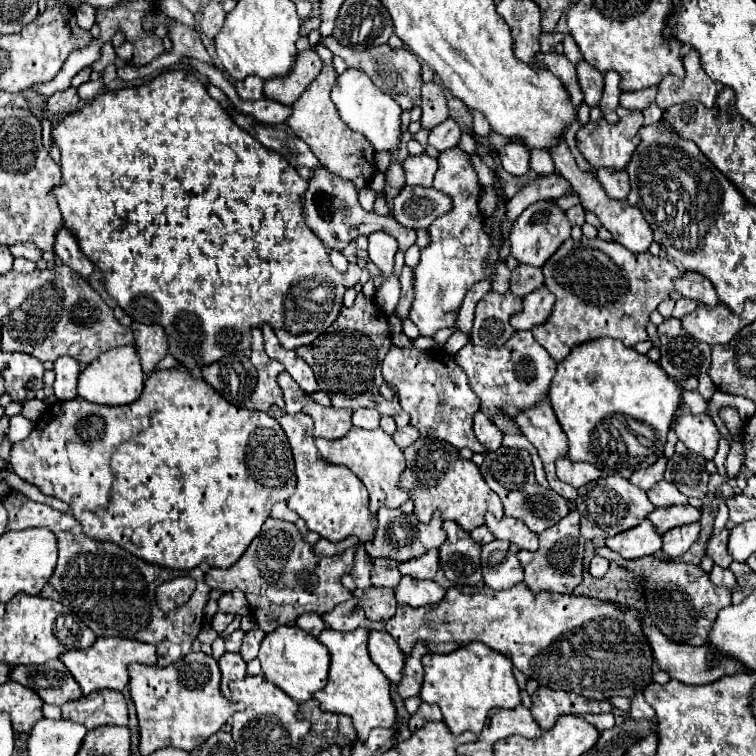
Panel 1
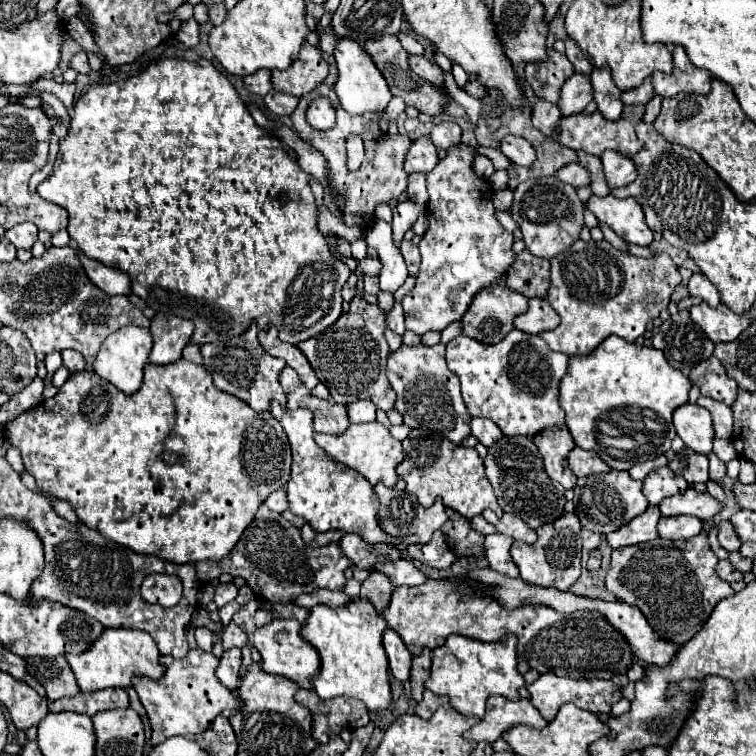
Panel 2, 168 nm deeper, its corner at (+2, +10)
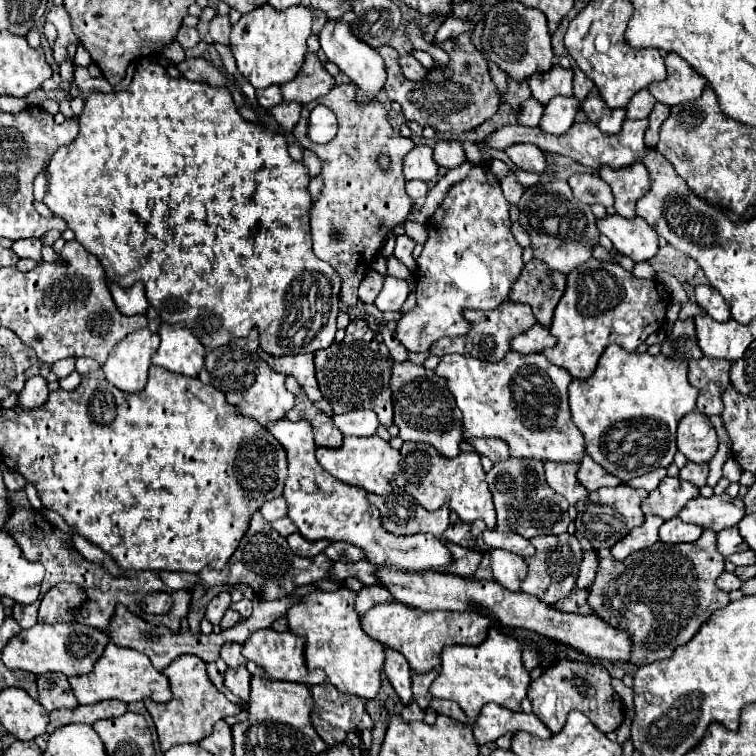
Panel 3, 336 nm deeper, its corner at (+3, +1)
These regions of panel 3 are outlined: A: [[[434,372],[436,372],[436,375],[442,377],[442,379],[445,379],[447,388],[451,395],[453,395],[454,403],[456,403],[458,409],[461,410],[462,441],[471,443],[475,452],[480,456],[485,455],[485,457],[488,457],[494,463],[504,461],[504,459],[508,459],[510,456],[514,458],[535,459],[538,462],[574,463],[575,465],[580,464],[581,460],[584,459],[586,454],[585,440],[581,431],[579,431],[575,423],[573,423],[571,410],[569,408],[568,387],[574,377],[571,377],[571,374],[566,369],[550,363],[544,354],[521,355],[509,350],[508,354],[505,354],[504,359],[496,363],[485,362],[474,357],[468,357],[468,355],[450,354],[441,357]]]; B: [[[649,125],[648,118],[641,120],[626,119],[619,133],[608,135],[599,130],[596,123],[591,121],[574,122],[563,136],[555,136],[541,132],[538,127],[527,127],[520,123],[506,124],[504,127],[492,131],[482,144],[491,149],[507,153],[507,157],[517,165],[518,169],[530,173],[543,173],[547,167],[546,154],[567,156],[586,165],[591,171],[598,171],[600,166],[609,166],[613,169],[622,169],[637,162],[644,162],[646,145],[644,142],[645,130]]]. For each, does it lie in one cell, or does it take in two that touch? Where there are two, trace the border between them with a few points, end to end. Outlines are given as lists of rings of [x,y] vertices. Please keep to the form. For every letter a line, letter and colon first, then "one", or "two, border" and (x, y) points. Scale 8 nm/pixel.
A: two, border (467, 441), (473, 437), (496, 437), (508, 447), (510, 455)
B: two, border (504, 150), (508, 146), (524, 142), (532, 143), (546, 153)

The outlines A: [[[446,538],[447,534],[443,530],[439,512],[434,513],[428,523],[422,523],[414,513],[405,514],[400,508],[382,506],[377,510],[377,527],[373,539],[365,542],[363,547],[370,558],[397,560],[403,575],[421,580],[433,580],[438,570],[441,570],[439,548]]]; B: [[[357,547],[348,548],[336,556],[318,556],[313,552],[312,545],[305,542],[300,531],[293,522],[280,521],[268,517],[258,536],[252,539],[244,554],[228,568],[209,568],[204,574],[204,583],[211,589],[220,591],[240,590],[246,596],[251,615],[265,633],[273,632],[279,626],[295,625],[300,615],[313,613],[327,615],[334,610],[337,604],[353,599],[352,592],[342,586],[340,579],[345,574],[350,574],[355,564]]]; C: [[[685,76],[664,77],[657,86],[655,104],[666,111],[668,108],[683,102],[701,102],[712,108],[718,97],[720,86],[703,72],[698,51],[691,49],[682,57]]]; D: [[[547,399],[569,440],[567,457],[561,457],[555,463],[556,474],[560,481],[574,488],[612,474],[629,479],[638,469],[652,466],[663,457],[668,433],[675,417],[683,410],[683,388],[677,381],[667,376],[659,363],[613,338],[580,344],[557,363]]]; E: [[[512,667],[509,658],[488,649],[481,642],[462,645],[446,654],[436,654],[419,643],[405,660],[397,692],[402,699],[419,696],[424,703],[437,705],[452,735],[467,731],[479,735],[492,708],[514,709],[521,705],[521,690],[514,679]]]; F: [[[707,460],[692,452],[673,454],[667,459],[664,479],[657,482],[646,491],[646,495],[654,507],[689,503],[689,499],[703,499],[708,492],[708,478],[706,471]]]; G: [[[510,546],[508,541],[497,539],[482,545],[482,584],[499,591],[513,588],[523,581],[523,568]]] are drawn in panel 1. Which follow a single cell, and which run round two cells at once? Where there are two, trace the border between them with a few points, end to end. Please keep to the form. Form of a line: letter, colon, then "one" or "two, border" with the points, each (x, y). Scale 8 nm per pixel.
A: two, border (438, 549), (435, 547), (430, 548), (421, 556), (405, 559), (399, 563)
B: one
C: one
D: two, border (567, 457), (573, 461), (588, 461), (595, 465), (602, 475)
E: two, border (429, 653), (426, 653), (421, 658), (424, 678), (419, 695)
F: two, border (662, 479), (677, 487), (688, 499)
G: one

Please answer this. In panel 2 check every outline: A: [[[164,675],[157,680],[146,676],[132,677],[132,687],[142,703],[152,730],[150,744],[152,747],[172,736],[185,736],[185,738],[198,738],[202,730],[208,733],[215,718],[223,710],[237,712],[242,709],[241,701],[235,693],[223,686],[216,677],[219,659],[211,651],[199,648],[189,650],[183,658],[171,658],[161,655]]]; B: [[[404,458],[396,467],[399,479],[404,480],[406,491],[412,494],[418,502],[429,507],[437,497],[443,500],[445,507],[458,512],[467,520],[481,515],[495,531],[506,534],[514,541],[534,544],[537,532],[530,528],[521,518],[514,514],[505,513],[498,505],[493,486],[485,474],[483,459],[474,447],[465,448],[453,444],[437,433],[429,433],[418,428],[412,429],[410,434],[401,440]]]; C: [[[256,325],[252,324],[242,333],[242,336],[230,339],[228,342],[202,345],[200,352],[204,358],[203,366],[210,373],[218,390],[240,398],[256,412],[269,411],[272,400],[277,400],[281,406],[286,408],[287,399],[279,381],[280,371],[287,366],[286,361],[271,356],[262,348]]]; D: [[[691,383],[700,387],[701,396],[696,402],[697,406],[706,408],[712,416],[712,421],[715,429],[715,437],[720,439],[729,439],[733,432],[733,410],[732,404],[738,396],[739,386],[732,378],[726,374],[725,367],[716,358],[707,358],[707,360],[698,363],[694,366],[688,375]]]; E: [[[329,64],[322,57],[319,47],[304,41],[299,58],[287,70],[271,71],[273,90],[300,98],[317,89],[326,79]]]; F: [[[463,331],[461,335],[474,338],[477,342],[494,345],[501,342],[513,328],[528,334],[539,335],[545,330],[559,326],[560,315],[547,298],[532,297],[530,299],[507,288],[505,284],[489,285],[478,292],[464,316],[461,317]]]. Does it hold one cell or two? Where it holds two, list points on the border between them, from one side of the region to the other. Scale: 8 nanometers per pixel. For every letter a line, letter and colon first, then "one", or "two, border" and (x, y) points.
A: one
B: two, border (505, 513), (498, 516), (491, 509), (487, 508), (481, 514)
C: one
D: two, border (702, 395), (716, 399), (731, 407)
E: one
F: two, border (529, 299), (527, 301), (527, 308), (513, 318), (512, 323), (515, 327)

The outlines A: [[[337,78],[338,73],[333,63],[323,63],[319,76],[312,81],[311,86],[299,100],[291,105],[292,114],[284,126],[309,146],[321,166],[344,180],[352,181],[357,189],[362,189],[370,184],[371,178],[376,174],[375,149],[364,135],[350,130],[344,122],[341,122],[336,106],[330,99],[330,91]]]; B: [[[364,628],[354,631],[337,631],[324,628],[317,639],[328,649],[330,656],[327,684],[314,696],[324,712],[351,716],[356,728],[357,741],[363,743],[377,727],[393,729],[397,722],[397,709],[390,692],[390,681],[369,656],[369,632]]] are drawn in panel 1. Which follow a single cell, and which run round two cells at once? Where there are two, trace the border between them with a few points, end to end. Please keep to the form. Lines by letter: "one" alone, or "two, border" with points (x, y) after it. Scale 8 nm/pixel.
A: one
B: one

